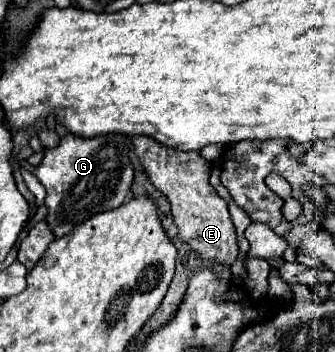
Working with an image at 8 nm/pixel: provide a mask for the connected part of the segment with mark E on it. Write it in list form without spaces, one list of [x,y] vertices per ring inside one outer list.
[[[134,137],[132,143],[144,173],[172,205],[172,219],[178,227],[178,239],[188,243],[202,261],[230,269],[240,255],[240,245],[226,201],[208,183],[210,163],[202,159],[198,151],[174,151],[148,137]]]

